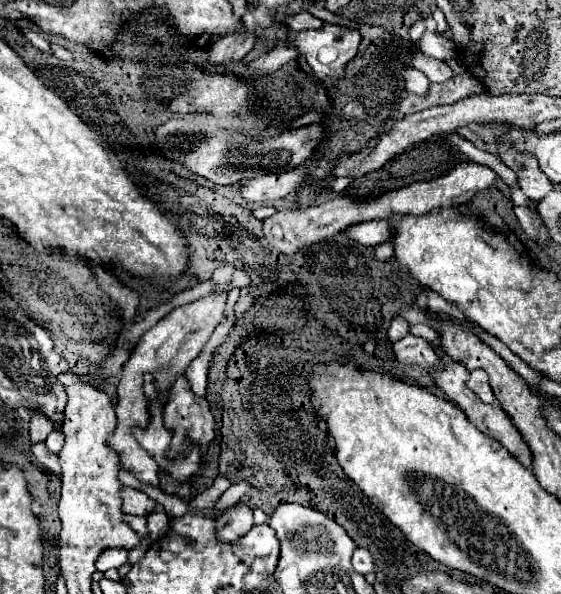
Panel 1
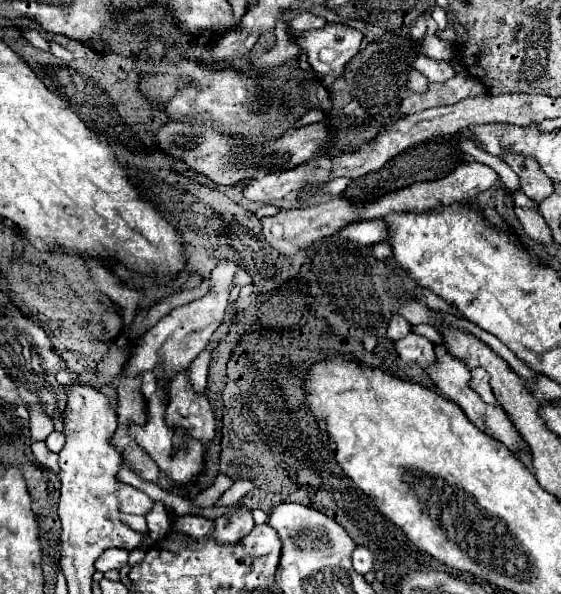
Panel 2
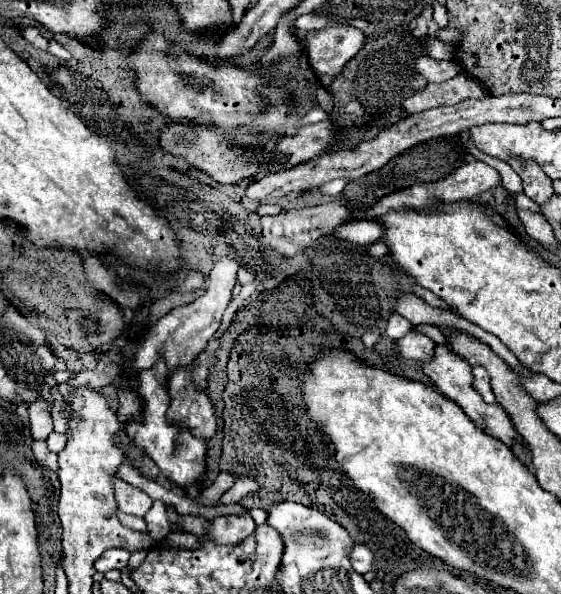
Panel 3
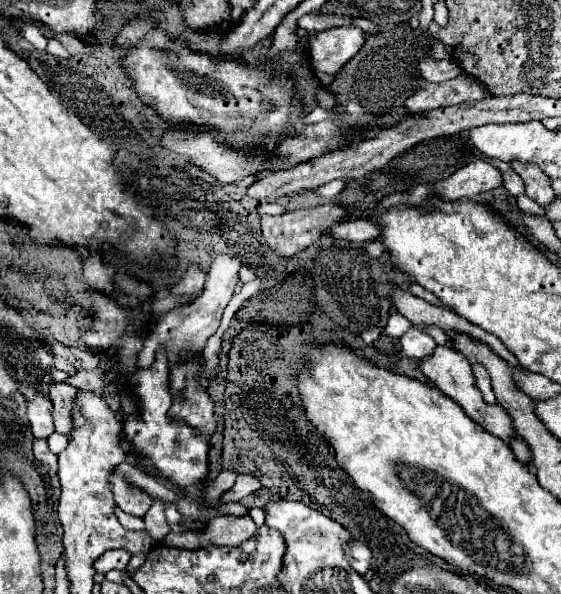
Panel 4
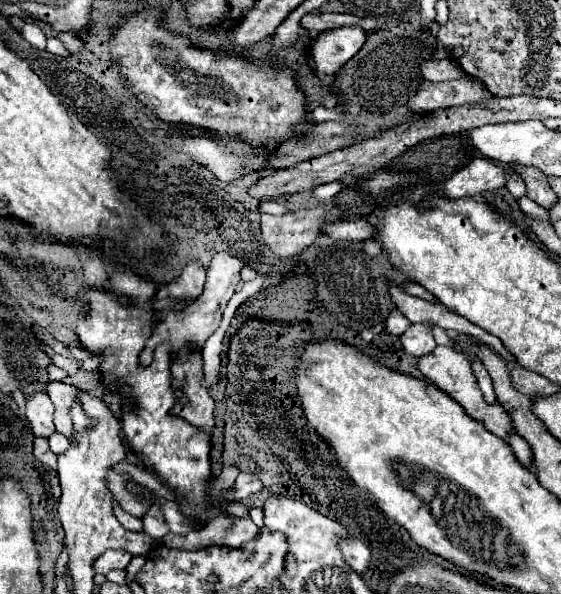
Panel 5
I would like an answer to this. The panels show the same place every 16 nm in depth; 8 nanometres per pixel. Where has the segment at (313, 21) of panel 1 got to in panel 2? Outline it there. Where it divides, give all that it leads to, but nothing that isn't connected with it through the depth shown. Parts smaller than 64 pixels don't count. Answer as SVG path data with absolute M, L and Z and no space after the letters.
M302 12L302 14L298 14L294 20L290 20L290 28L296 30L296 32L324 28L324 18L318 18L318 16L310 14L310 12Z

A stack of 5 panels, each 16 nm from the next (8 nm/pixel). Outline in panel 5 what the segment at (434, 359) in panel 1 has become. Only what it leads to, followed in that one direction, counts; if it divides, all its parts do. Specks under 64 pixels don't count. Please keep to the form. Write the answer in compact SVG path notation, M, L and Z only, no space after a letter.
M412 324L410 330L406 330L406 334L400 338L402 350L408 356L422 358L422 356L430 354L436 348L436 342L434 342L428 328L430 328L428 324Z

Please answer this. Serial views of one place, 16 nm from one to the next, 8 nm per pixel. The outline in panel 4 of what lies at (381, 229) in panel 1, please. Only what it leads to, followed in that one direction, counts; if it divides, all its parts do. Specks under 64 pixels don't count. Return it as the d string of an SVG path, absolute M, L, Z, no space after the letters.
M366 218L360 220L350 220L350 222L342 222L336 224L330 230L332 238L342 238L342 240L350 240L350 242L358 242L358 244L366 244L372 240L380 238L380 228L376 222L370 222Z

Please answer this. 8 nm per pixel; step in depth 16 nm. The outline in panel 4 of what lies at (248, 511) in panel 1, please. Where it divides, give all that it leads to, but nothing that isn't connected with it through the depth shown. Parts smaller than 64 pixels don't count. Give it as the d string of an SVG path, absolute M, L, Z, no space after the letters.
M216 516L208 522L208 532L200 534L200 544L228 544L228 546L240 546L240 542L248 540L256 532L256 524L246 516Z

